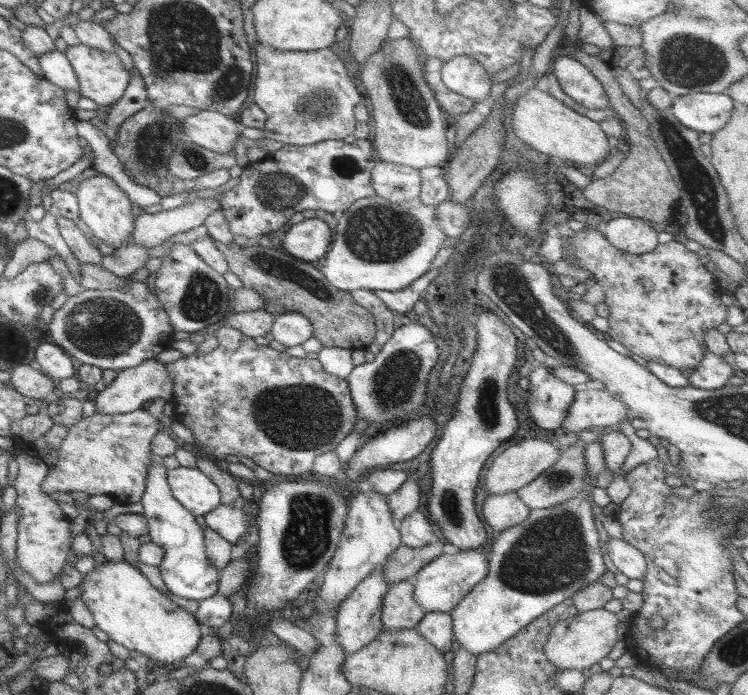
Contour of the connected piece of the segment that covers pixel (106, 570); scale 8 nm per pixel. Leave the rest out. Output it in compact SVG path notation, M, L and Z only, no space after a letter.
M124 560L105 561L83 575L80 598L94 616L94 624L116 644L135 650L156 669L162 664L181 664L198 647L205 629L196 617L156 589L136 566Z

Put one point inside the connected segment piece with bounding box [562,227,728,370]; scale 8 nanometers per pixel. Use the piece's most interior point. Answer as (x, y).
(661, 302)

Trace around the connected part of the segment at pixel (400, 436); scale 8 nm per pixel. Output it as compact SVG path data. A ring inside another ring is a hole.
M428 415L421 416L418 420L414 418L381 429L368 442L362 443L362 446L358 448L350 462L348 462L347 473L345 471L342 471L342 473L352 481L361 483L363 480L362 475L368 468L374 468L375 466L387 468L392 467L394 463L401 464L406 460L413 460L430 444L436 434L436 429L436 422L432 418L428 418Z

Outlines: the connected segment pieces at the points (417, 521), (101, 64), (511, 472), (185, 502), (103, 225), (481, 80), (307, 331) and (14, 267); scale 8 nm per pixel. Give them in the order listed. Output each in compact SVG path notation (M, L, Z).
M416 510L408 514L399 524L401 545L422 548L436 542L433 523L425 511Z
M78 44L77 46L68 46L65 56L78 79L78 94L80 96L94 100L97 106L113 105L117 100L120 100L128 86L131 75L123 67L121 59L115 53L102 53Z
M530 438L530 440L524 440L524 442L518 442L514 446L509 446L494 460L490 470L488 470L488 474L484 476L486 490L488 490L491 496L510 492L516 493L526 484L532 483L536 477L550 468L552 464L555 464L559 460L561 452L561 446L552 446L550 442L536 440L536 438Z
M197 468L167 470L166 481L172 497L199 519L220 505L219 489Z
M98 174L82 180L76 192L81 222L85 222L90 228L93 238L104 244L121 247L128 242L134 230L134 220L137 215L135 204L122 188L112 178Z
M456 56L442 64L440 76L448 90L470 98L474 104L490 95L492 81L485 68L472 56Z
M288 312L275 316L269 333L276 342L290 348L302 345L312 336L312 331L314 331L312 322L305 316L300 313Z
M30 237L14 244L13 249L11 257L6 260L3 279L14 279L30 264L47 262L50 257L58 255L44 242Z

